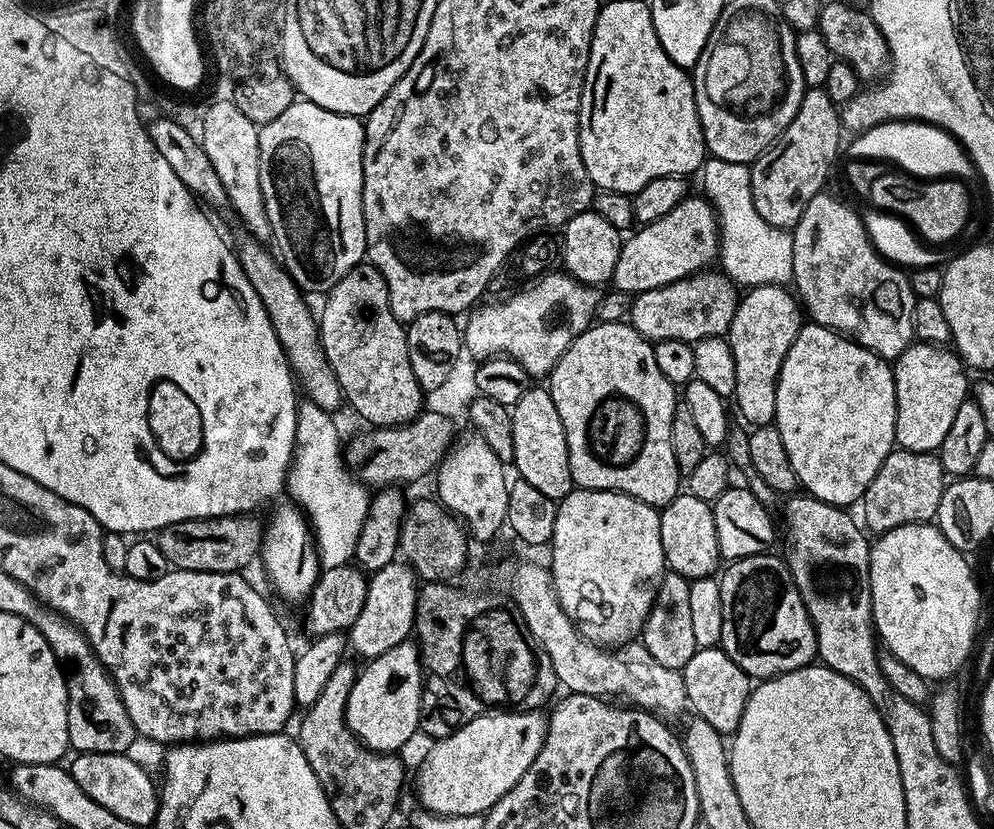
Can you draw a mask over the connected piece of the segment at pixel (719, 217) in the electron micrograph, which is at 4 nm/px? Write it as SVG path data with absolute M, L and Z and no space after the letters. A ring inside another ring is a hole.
M715 158L705 159L702 165L702 177L704 176L703 195L706 197L712 209L716 211L716 222L720 225L720 251L718 264L724 275L729 276L741 289L747 290L766 286L767 284L779 284L788 286L793 283L792 271L794 270L794 242L792 233L786 228L770 226L754 210L754 198L750 178L752 173L749 165L738 162L722 162Z

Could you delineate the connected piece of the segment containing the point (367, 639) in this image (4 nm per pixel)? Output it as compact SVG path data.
M397 558L371 573L368 581L366 602L357 621L346 632L346 640L365 661L373 660L386 650L394 650L404 640L413 635L416 623L416 593L418 577L416 571L403 559Z

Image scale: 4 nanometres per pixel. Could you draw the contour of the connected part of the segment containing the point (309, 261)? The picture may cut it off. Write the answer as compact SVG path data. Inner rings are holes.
M303 98L293 99L290 106L286 106L286 110L282 110L282 114L278 114L278 118L274 118L274 122L263 125L260 128L260 182L262 184L262 198L266 208L266 218L270 220L270 230L272 231L271 243L276 244L275 251L278 253L279 259L282 261L283 267L290 273L292 280L305 293L320 292L319 294L327 294L330 289L337 284L346 274L350 274L350 270L354 265L361 263L365 259L368 247L366 246L366 222L364 221L364 211L362 210L362 186L364 185L364 125L365 121L359 116L347 116L346 114L338 114L334 110L326 110L322 106L318 106L314 102Z

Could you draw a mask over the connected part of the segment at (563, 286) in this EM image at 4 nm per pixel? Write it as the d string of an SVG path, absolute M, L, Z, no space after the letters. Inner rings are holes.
M553 270L509 296L512 296L509 300L500 300L497 304L481 303L467 313L468 321L462 324L463 347L467 355L469 352L479 358L506 356L526 370L529 377L544 378L558 358L562 358L570 342L593 323L601 293L563 271Z

